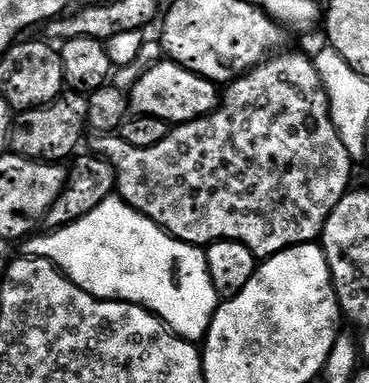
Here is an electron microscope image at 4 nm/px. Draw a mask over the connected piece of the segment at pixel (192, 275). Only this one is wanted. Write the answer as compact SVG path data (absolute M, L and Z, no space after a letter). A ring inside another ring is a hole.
M119 196L102 200L102 204L94 208L94 212L86 212L82 220L74 220L74 224L64 226L61 230L29 237L23 246L25 255L53 262L56 269L66 275L75 286L96 298L144 306L151 314L159 316L172 329L173 334L188 342L203 343L208 336L212 317L222 302L214 288L214 280L210 280L207 253L201 247L192 246L167 234L162 227L154 224L154 220L142 216Z

